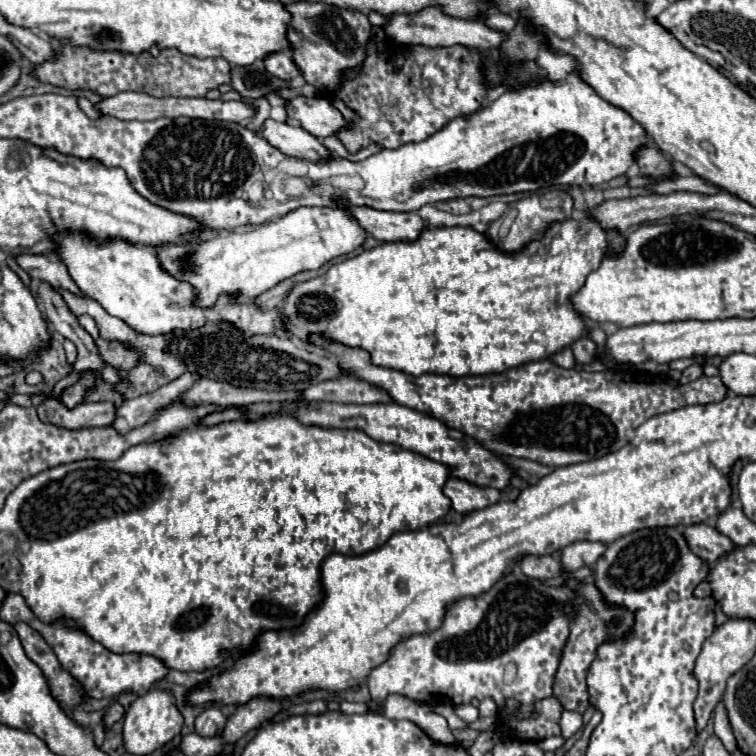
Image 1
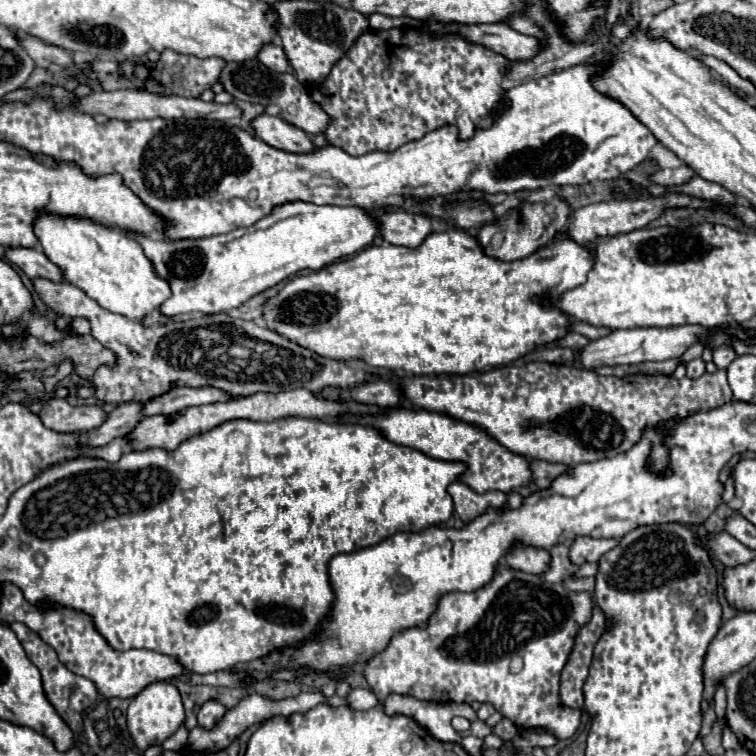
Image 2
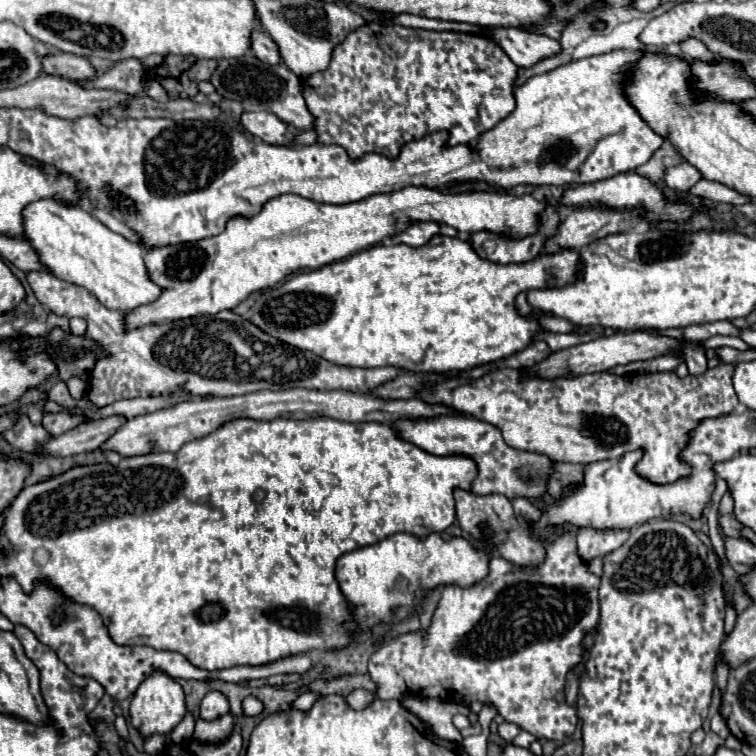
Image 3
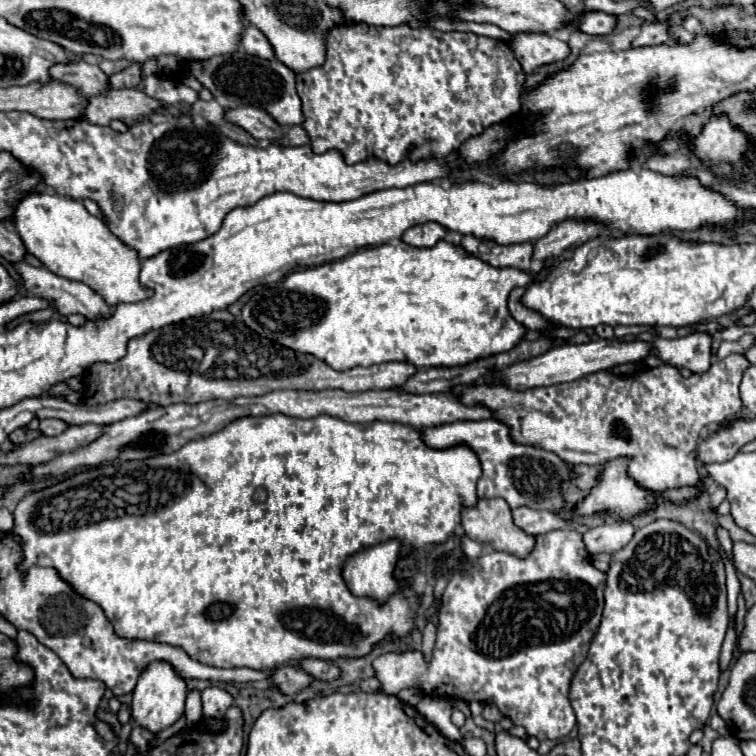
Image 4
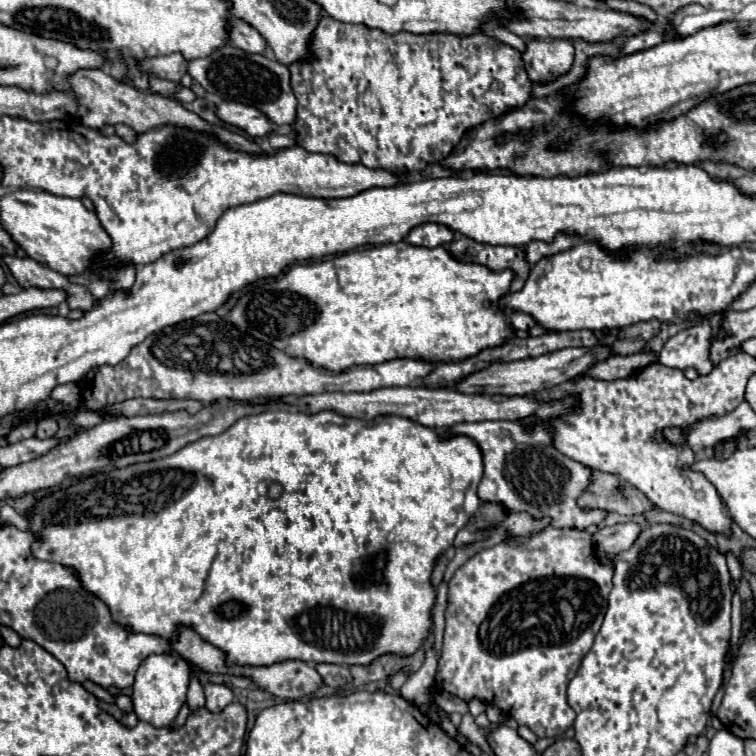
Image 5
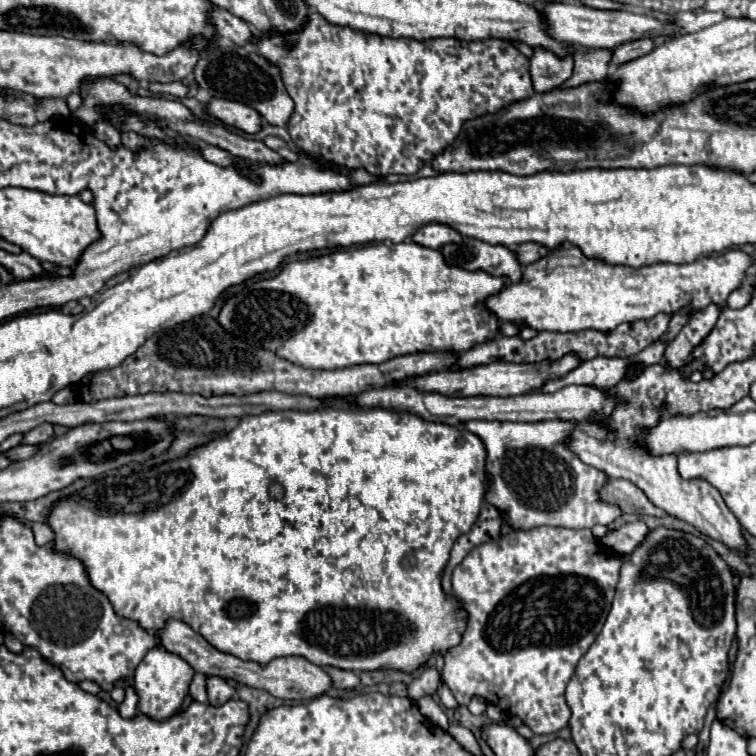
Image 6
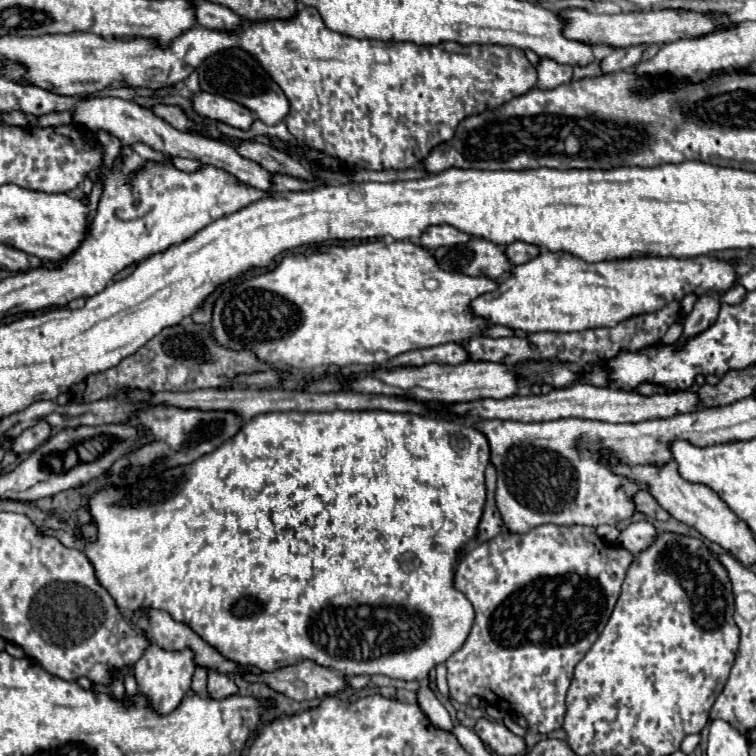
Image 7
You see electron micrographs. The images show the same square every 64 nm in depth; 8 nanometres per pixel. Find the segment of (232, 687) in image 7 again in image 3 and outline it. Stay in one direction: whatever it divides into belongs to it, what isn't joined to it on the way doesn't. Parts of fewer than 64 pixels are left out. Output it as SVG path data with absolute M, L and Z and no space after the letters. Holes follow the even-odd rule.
M210 690L200 702L200 718L204 718L204 720L214 720L228 712L230 712L228 698L218 690Z

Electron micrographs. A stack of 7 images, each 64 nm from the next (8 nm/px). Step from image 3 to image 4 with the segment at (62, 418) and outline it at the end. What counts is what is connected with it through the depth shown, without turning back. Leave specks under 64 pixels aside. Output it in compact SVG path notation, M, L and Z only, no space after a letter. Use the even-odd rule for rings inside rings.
M46 418L46 420L42 420L42 422L40 422L40 434L44 434L44 436L56 436L56 434L64 432L66 428L68 428L68 424L66 424L66 422L62 422L62 420Z

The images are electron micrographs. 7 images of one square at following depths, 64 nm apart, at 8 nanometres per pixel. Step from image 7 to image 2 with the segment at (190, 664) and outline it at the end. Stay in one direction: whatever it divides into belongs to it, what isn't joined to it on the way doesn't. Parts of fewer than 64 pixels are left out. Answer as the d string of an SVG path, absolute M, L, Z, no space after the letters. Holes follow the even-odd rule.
M156 680L148 684L140 694L136 694L128 706L128 732L134 740L134 744L140 750L146 750L150 744L160 744L168 736L172 736L178 726L184 722L184 706L182 706L182 696L178 688L172 682L162 682Z

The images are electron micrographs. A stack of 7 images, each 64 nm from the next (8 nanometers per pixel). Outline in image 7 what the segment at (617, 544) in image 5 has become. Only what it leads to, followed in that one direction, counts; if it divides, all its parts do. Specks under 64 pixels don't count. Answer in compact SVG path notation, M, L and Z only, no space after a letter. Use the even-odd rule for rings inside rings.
M632 522L628 528L620 532L616 544L624 546L634 556L638 556L640 552L644 552L644 548L648 548L648 544L652 544L652 540L656 540L656 536L658 530L650 522Z

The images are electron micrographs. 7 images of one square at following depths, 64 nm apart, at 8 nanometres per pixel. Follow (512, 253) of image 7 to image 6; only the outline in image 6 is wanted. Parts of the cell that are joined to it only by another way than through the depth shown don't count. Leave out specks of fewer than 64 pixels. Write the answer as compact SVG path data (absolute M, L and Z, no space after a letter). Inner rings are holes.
M526 242L526 244L518 244L514 252L516 252L516 256L518 256L518 262L520 262L522 266L528 266L528 264L536 262L538 258L546 256L546 254L548 254L548 248L540 246L540 244L534 244L534 242Z

